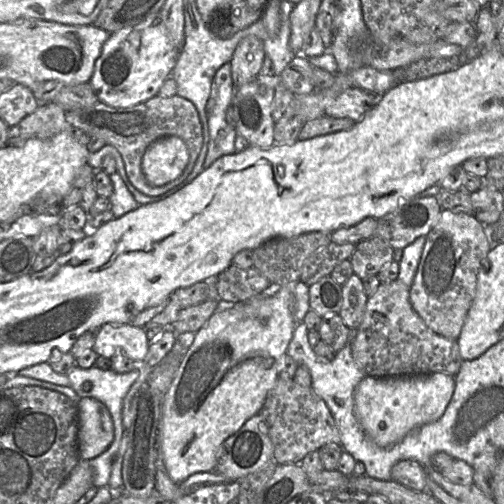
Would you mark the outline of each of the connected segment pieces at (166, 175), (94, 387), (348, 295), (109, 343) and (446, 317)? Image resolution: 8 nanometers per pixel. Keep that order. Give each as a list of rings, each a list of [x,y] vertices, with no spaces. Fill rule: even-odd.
[[[165,136],[152,142],[142,158],[142,172],[151,186],[163,186],[178,178],[189,161],[184,141],[177,136]]]
[[[95,365],[83,369],[74,366],[67,374],[70,387],[81,398],[95,398],[110,412],[114,425],[114,440],[120,441],[125,428],[122,424],[122,403],[131,385],[139,377],[139,370],[116,373],[112,369],[102,370]]]
[[[356,274],[350,276],[342,286],[342,306],[338,312],[343,323],[350,329],[360,326],[368,296],[365,294],[363,281]]]
[[[107,323],[97,330],[92,349],[105,358],[124,355],[135,362],[143,362],[149,345],[145,329],[132,324]]]
[[[442,209],[438,222],[426,236],[409,292],[413,309],[432,331],[458,339],[475,297],[478,271],[490,249],[486,226],[474,215]]]

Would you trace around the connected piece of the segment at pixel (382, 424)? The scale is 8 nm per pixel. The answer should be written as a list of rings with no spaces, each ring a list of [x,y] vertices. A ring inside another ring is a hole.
[[[446,373],[391,377],[365,376],[355,387],[354,408],[358,421],[379,447],[392,446],[412,429],[437,421],[445,412],[455,389],[455,377]]]

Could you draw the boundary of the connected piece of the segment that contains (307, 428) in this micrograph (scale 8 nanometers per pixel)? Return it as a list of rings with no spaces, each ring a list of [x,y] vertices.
[[[278,377],[259,414],[268,428],[273,444],[272,459],[278,465],[299,464],[309,452],[329,443],[341,443],[338,427],[325,401],[311,387],[301,386],[293,379]]]

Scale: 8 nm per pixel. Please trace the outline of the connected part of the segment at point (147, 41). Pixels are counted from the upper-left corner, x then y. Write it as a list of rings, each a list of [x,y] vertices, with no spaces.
[[[151,16],[138,25],[111,33],[103,45],[99,58],[95,62],[93,75],[89,83],[99,101],[112,107],[132,107],[158,95],[164,81],[171,76],[178,56],[179,50],[168,36],[160,16]]]

